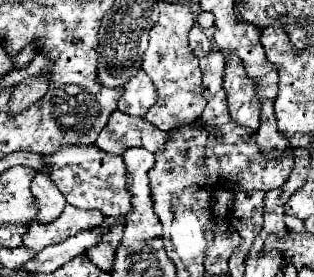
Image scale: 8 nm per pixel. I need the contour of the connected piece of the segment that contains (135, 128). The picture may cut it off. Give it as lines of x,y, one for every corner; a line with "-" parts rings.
115,110
95,144
109,154
123,154
123,150
129,146
141,146
149,152
157,152
163,148
165,140
167,132
157,130
157,126
145,122
145,118
127,116

